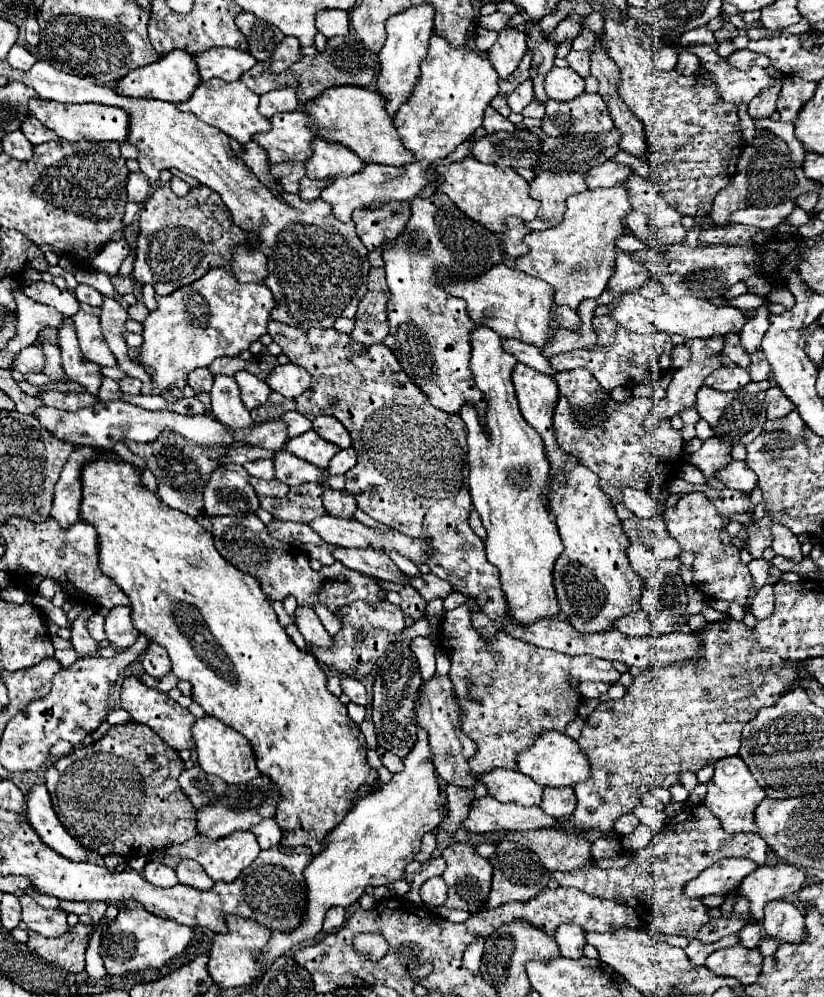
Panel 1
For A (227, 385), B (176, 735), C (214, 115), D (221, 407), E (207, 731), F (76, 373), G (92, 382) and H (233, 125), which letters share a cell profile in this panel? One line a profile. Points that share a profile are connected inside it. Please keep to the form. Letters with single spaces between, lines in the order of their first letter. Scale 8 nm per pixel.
A D
B
C H
E
F G

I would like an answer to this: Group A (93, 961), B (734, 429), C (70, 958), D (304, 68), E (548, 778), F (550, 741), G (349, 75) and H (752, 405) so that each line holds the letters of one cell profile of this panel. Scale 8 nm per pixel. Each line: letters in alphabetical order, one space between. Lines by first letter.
A
B H
C
D G
E F

